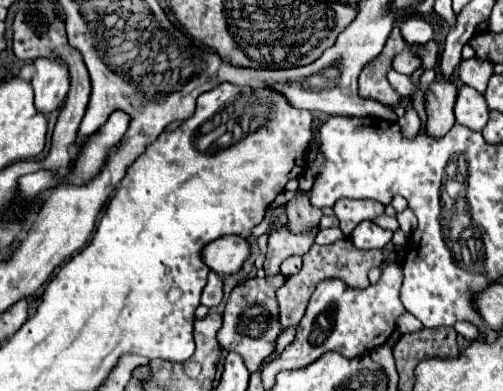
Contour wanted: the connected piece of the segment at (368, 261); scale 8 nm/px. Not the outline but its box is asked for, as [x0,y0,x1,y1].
[277,239,383,331]

